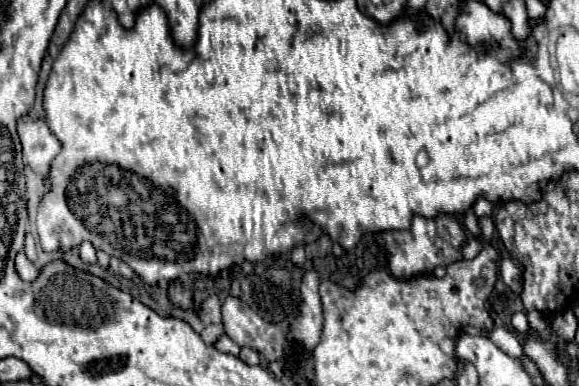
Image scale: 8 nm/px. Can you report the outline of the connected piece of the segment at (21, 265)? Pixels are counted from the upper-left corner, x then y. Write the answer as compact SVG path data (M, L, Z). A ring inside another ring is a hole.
M18 252L18 254L16 254L16 272L18 272L18 276L20 276L22 280L26 280L26 282L34 282L36 276L38 276L38 268L26 258L24 252Z

